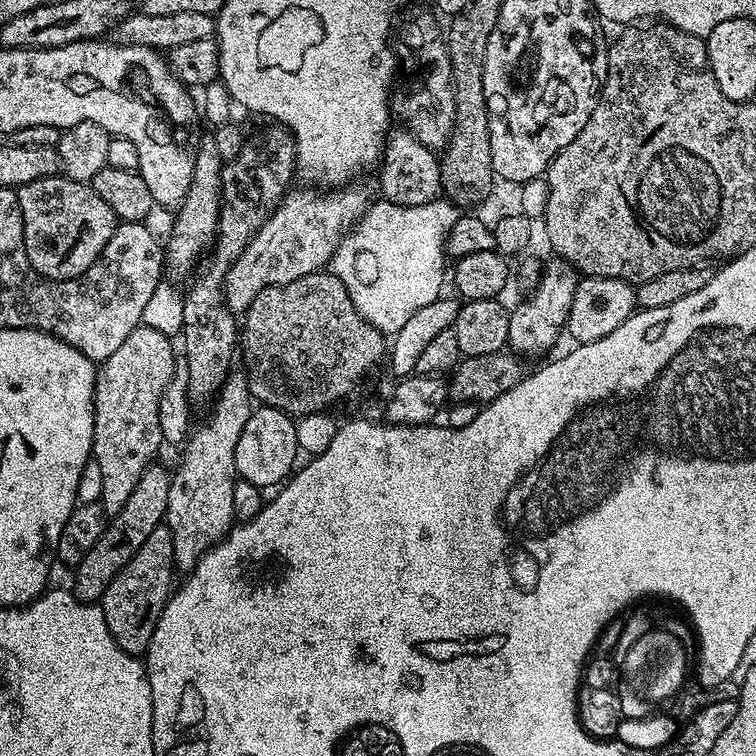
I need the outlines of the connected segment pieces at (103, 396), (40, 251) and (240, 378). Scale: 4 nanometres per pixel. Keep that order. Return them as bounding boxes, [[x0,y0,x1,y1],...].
[[92,323,178,517],[15,174,116,280],[166,370,254,574]]

